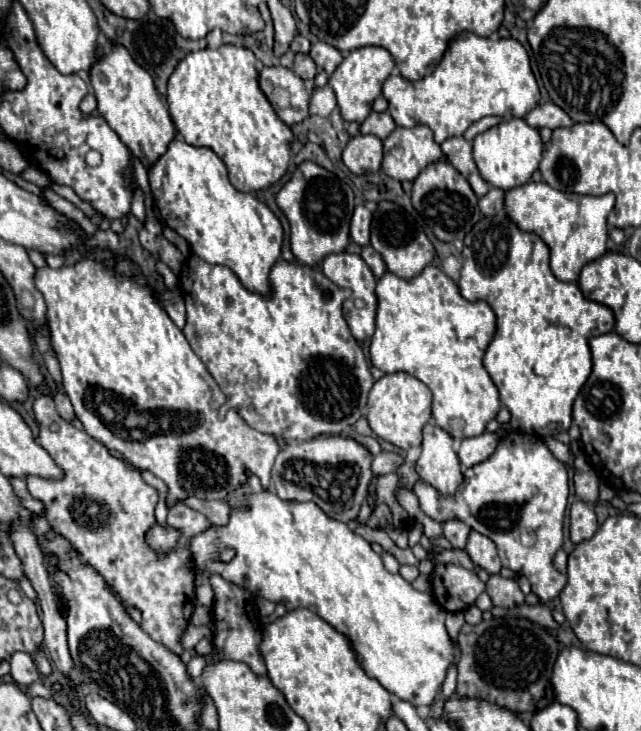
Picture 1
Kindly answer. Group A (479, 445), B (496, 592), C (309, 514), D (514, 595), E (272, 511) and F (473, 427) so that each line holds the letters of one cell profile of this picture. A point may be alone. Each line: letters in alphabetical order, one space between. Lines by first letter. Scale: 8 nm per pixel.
A
B D
C E
F

